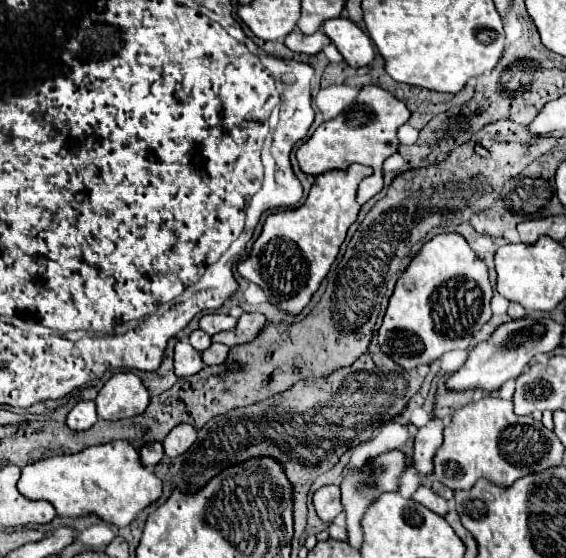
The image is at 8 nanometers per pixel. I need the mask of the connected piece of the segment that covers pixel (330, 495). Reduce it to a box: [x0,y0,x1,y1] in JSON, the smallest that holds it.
[314,486,342,522]

